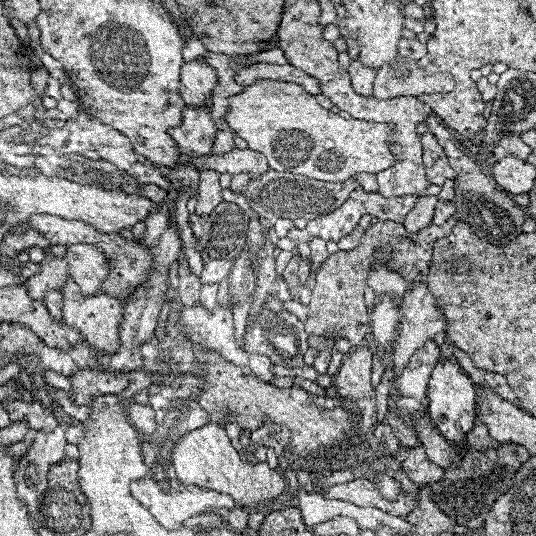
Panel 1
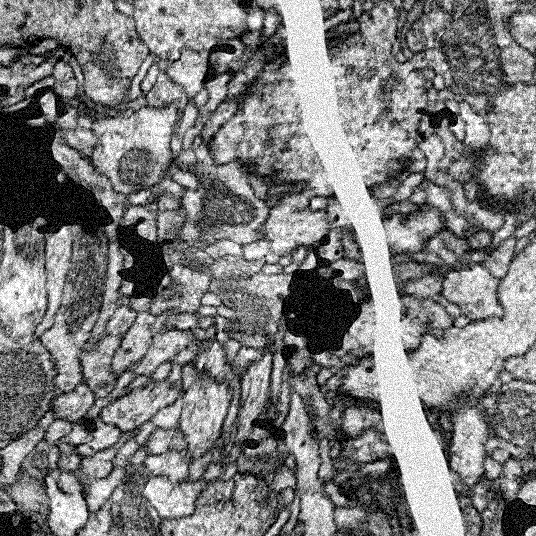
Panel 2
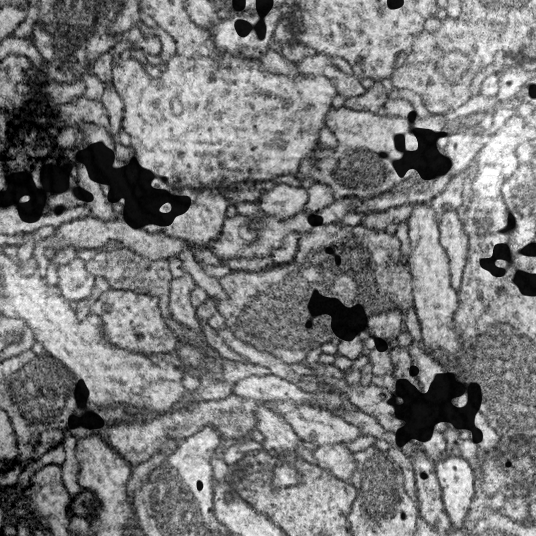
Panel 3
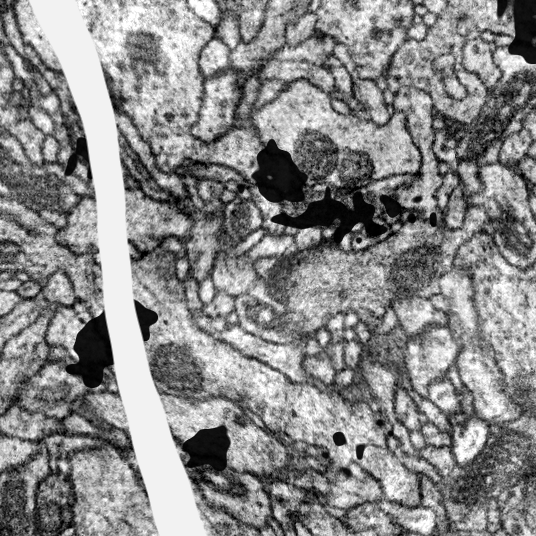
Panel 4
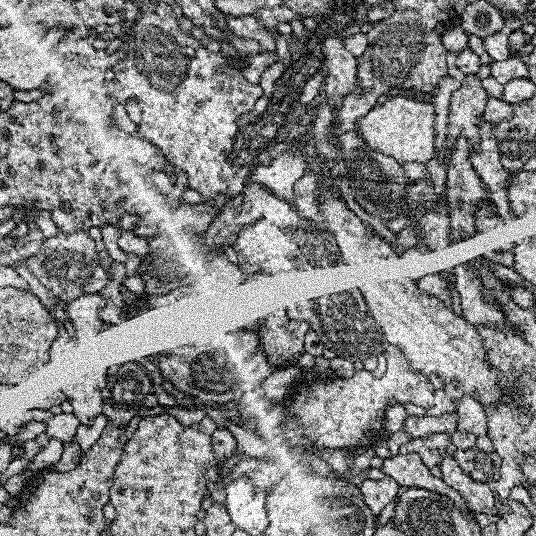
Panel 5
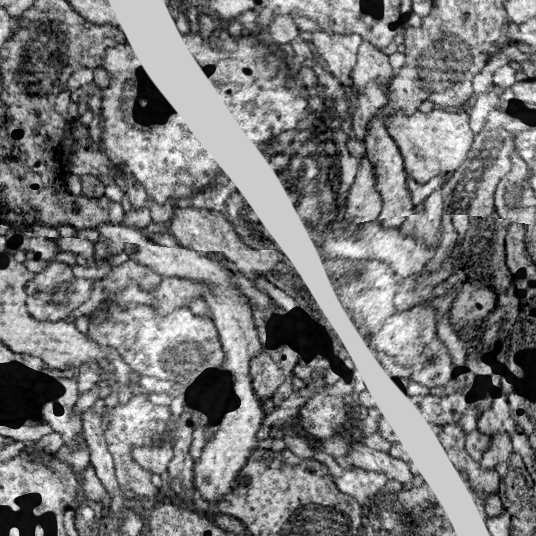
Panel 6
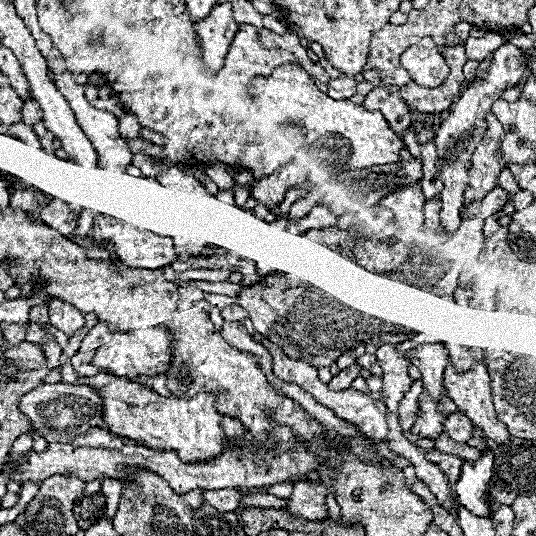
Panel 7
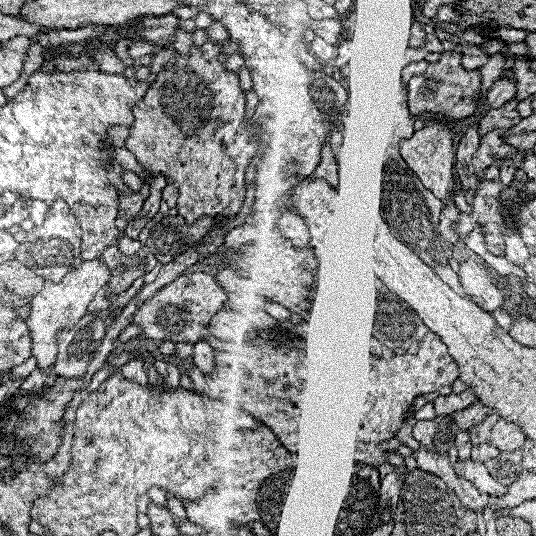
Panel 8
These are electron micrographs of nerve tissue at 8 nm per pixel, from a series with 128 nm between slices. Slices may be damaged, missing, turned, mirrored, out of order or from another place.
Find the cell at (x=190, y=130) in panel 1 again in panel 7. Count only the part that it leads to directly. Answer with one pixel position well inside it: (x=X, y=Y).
(x=215, y=33)

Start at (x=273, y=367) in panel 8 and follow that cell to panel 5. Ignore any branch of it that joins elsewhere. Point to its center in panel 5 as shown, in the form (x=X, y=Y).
(x=336, y=414)

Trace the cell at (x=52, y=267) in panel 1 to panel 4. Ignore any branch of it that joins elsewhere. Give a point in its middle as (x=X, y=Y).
(x=15, y=322)

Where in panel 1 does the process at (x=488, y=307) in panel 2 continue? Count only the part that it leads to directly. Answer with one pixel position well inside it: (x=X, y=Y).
(x=89, y=266)

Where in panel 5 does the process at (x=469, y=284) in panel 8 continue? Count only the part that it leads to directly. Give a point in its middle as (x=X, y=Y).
(x=433, y=285)

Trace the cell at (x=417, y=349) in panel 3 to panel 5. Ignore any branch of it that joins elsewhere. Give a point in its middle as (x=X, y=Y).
(x=472, y=418)

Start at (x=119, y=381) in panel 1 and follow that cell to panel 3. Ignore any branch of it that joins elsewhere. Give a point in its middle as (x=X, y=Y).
(x=37, y=392)

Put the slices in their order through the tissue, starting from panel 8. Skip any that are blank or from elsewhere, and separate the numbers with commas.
8, 5, 6, 2, 3, 7, 4, 1

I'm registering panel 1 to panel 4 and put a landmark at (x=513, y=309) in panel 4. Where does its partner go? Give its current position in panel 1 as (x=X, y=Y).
(x=490, y=294)

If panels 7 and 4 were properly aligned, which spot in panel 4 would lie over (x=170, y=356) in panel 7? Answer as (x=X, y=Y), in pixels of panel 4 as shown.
(x=161, y=355)

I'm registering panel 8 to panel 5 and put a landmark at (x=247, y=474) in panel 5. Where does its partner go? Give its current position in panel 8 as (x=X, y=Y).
(x=195, y=449)

